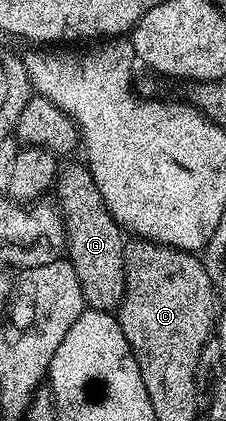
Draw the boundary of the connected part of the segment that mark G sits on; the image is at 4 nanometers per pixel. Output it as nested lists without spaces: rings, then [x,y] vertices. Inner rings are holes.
[[[83,162],[68,163],[59,168],[54,191],[60,194],[58,206],[64,216],[64,228],[68,234],[66,258],[78,273],[78,285],[82,285],[85,304],[94,311],[115,312],[120,306],[126,277],[124,276],[125,232],[110,213],[94,177]]]

